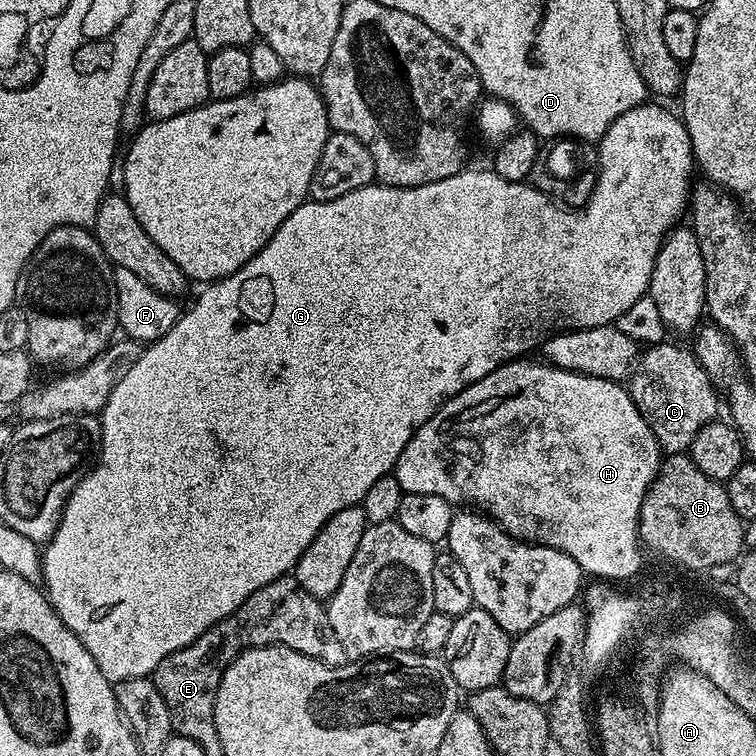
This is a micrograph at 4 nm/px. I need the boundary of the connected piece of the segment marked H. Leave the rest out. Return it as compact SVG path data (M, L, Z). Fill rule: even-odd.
M524 358L509 360L507 364L501 364L499 368L486 374L486 378L464 388L457 396L451 396L412 435L410 442L406 442L406 450L402 450L394 469L398 486L402 486L405 493L438 494L438 498L446 498L454 506L471 506L473 509L487 514L518 540L544 544L547 548L557 548L570 554L574 558L574 562L578 562L580 571L589 577L609 582L628 580L640 568L640 552L642 553L640 511L642 502L648 493L648 487L652 485L654 478L660 472L662 459L660 444L654 438L646 418L642 418L638 406L634 406L632 396L623 383L554 368L551 364L541 362L539 359L537 359L538 361L531 360Z

